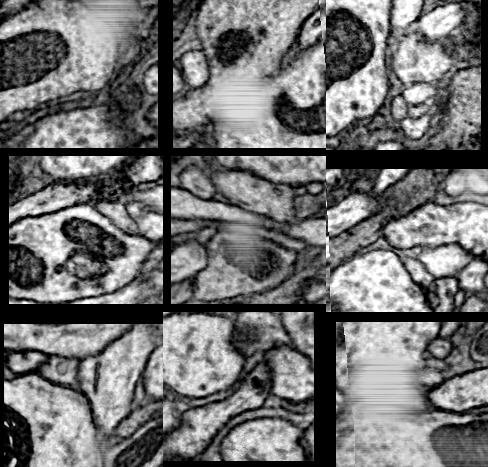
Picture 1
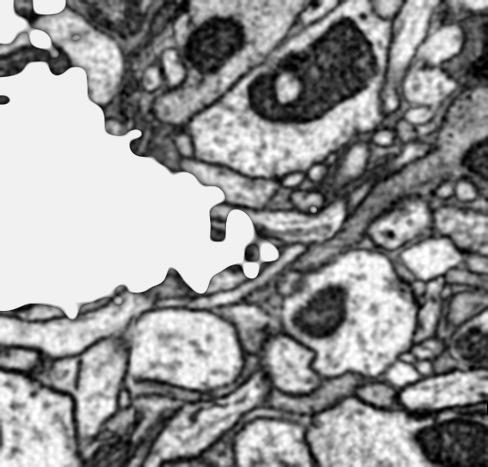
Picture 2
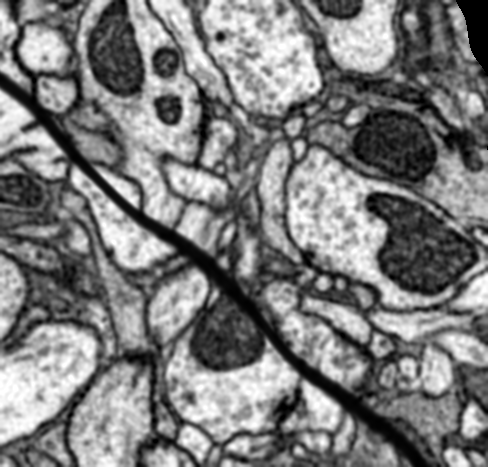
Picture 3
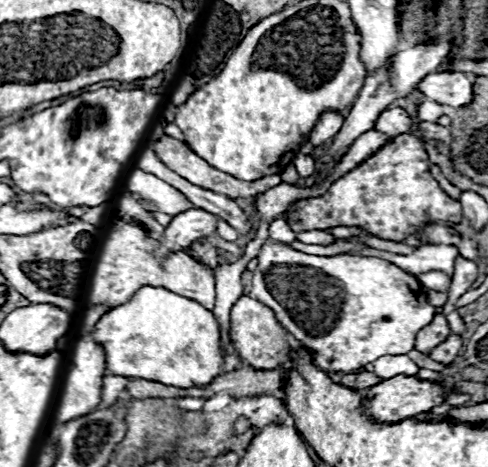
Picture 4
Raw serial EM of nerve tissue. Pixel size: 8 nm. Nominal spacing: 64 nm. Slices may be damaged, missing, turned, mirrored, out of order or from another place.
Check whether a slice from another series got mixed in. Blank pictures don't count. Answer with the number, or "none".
none

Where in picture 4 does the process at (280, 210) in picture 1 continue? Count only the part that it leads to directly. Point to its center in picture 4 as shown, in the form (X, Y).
(178, 156)

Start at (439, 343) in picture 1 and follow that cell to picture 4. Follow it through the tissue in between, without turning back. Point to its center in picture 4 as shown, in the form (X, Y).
(447, 352)

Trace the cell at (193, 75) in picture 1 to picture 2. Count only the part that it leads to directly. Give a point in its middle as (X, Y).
(175, 70)

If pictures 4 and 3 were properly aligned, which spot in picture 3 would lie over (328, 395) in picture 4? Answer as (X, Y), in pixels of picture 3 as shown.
(137, 395)

